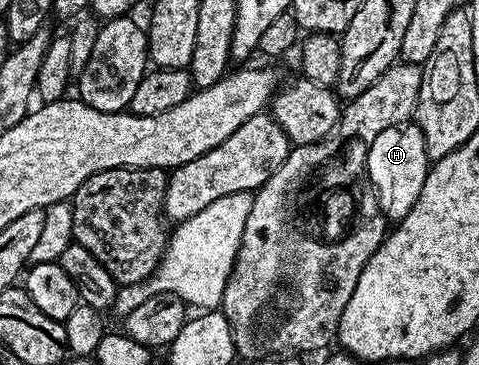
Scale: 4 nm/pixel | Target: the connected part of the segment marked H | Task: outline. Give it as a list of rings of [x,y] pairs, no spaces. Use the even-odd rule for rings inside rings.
[[[406,124],[401,128],[393,126],[372,140],[366,157],[366,171],[374,186],[382,214],[391,223],[401,222],[404,216],[408,216],[408,212],[412,212],[412,204],[420,200],[420,188],[424,188],[424,180],[431,165],[426,141],[417,124]]]

